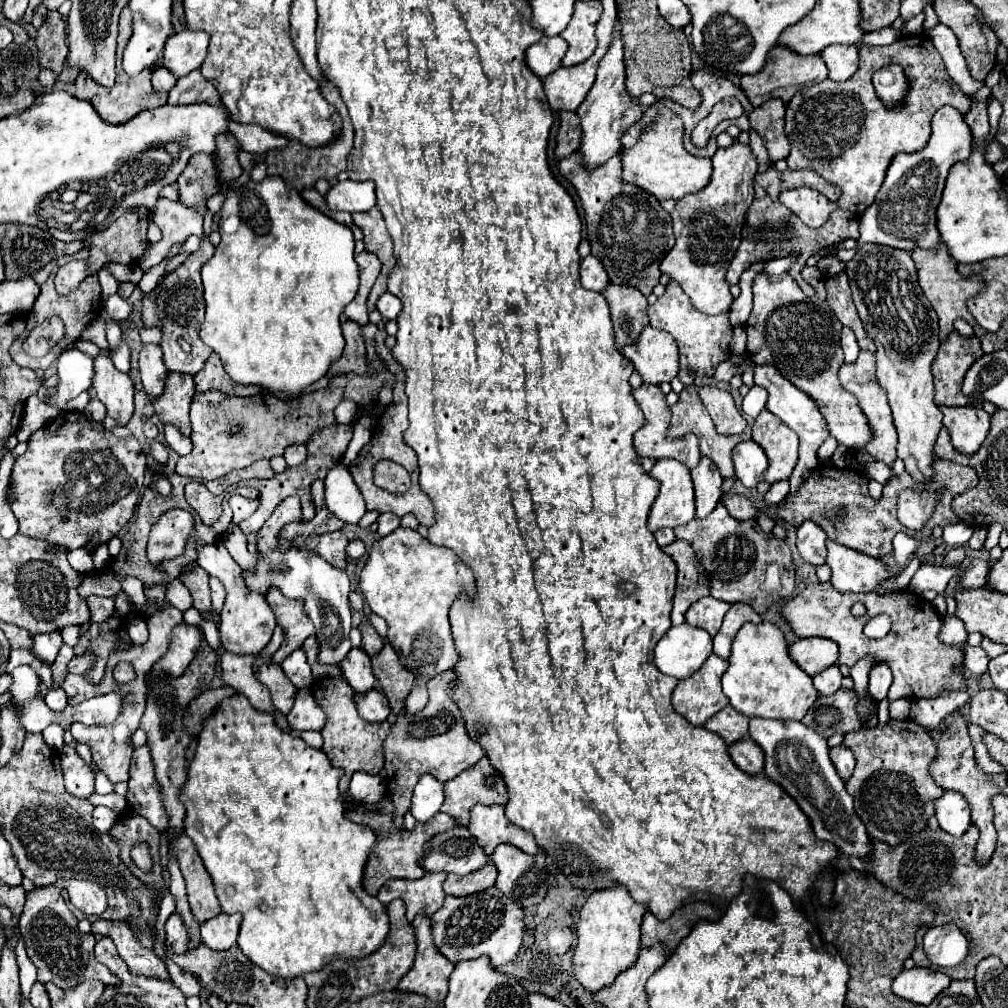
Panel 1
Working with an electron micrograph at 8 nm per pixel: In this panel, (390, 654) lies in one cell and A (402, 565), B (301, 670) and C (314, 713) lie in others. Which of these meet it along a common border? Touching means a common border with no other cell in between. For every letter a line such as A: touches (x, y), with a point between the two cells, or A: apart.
A: touches (401, 659)
B: apart
C: apart

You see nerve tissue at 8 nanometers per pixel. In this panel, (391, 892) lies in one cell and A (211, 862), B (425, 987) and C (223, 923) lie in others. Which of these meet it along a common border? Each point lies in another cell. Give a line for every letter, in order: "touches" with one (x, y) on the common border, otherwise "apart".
A: touches (380, 901)
B: touches (420, 914)
C: apart

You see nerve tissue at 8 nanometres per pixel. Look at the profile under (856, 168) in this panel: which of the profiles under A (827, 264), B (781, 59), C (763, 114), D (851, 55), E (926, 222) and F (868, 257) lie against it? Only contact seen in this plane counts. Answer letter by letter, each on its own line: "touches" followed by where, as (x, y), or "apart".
A: apart
B: touches (811, 84)
C: touches (785, 132)
D: touches (853, 74)
E: touches (911, 151)
F: apart

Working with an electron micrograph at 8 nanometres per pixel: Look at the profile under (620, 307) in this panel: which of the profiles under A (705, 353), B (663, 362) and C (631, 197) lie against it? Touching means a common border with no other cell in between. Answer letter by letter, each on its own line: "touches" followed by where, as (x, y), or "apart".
A: touches (647, 315)
B: touches (636, 337)
C: touches (630, 285)

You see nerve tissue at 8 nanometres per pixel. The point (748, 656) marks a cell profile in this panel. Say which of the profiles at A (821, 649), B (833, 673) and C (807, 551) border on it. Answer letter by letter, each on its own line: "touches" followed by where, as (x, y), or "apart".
A: touches (797, 663)
B: touches (814, 687)
C: apart

